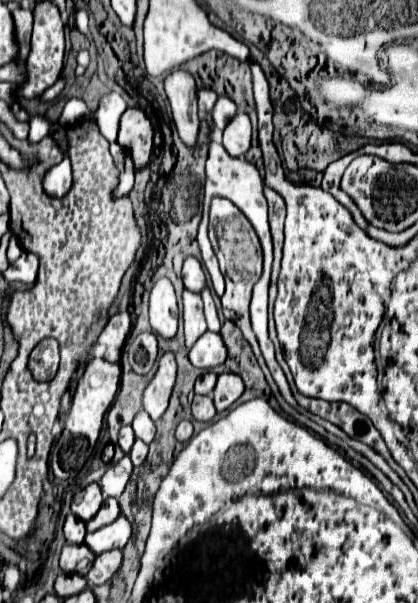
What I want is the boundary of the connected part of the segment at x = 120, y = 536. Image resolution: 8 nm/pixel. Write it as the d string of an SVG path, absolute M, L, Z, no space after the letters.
M118 516L112 524L86 534L84 544L94 552L94 554L102 554L114 548L124 548L132 538L132 524L128 522L126 516Z

